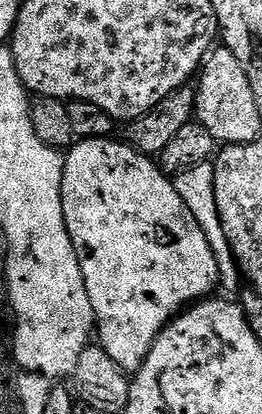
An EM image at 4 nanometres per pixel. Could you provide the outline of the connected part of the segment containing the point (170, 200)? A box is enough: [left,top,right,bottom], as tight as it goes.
[62,137,220,375]

